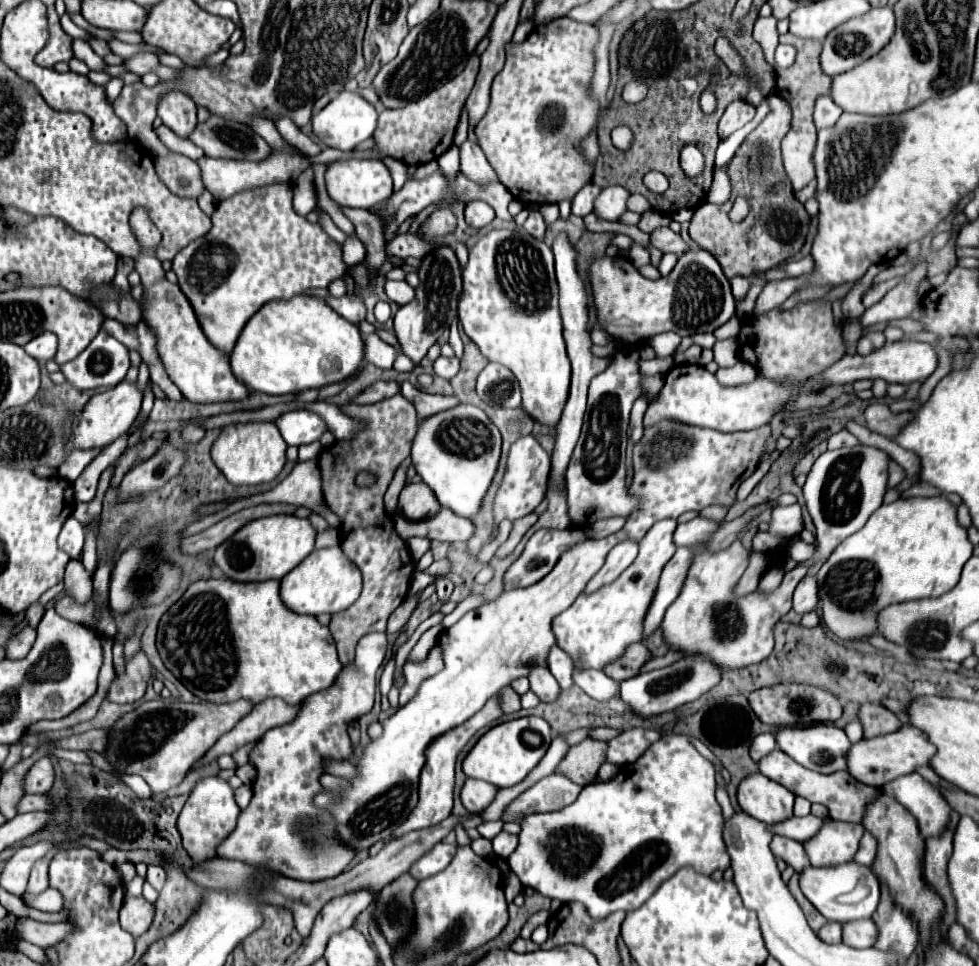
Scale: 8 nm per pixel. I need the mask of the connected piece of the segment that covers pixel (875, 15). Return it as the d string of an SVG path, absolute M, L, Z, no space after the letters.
M889 6L871 8L867 14L861 14L859 18L851 18L843 22L843 26L837 26L835 30L831 30L831 34L827 34L827 38L823 40L823 50L819 56L821 70L827 72L829 76L835 76L855 68L857 64L875 56L891 40L893 32L895 32L895 14Z

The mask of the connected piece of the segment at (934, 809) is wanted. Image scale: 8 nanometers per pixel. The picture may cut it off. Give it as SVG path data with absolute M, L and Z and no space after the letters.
M917 772L889 782L883 790L895 796L917 818L923 838L933 838L947 830L947 818L951 816L949 804Z

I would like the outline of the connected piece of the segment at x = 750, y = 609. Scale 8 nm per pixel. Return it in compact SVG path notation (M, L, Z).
M693 518L691 522L679 524L675 530L677 546L691 546L695 550L693 566L689 568L683 592L679 598L667 608L663 618L663 640L671 650L679 650L683 654L703 654L709 662L715 662L721 670L733 670L757 664L765 660L773 650L773 626L791 610L791 596L799 580L807 574L807 566L799 564L789 570L781 584L773 592L755 590L745 598L735 598L733 588L743 576L747 568L749 552L743 548L739 540L721 552L707 552L703 542L711 538L719 524L707 518Z

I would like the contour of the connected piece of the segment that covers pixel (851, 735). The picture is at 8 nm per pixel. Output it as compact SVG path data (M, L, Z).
M859 720L849 722L849 724L847 724L843 730L845 730L845 734L847 734L847 738L849 738L851 742L859 742L859 740L863 738L863 728L861 728Z

